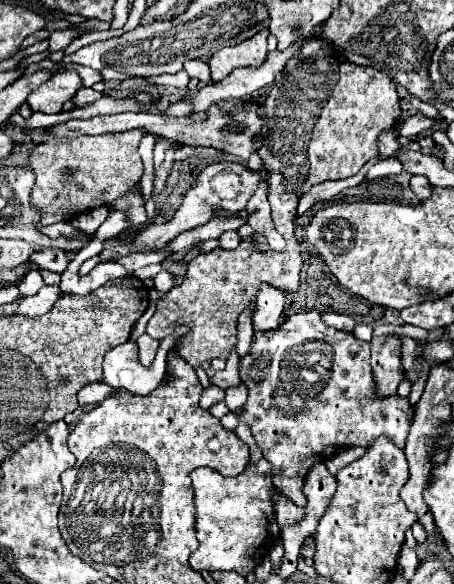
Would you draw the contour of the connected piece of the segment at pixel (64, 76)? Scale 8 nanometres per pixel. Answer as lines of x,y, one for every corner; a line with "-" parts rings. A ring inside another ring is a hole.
63,70
55,72
47,82
39,86
39,90
33,90
29,94
29,106
33,110
45,112
45,114
55,114
61,112
63,104
77,94
81,88
81,78
75,70

